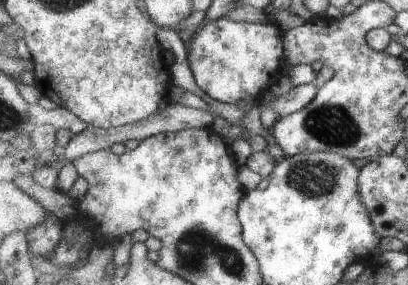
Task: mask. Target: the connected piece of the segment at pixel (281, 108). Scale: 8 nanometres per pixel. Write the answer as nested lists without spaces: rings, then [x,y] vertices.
[[[314,83],[293,86],[283,95],[274,95],[272,92],[265,92],[260,98],[259,104],[271,104],[271,108],[277,112],[278,118],[287,118],[302,108],[309,106],[320,88]]]

